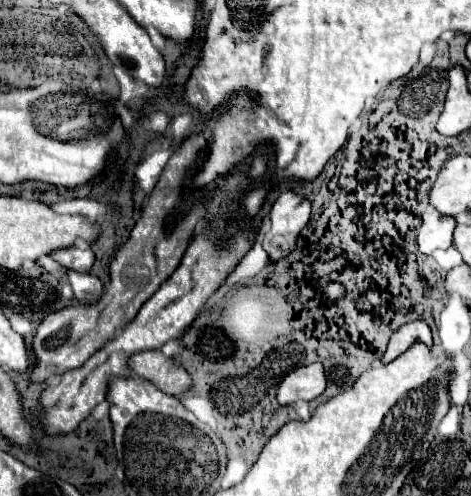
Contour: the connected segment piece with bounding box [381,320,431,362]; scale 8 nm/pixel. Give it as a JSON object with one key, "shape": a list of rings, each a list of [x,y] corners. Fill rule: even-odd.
{"shape":[[[413,320],[413,322],[407,322],[405,326],[401,326],[389,340],[389,346],[387,346],[387,352],[383,354],[381,362],[391,362],[395,360],[399,354],[403,354],[403,350],[407,350],[413,342],[425,342],[427,346],[431,346],[431,328],[425,320]]]}

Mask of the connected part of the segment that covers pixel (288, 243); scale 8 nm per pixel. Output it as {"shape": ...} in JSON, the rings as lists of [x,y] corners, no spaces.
{"shape":[[[287,188],[271,210],[271,228],[263,238],[263,248],[271,260],[285,258],[293,248],[297,234],[307,226],[311,216],[311,200]]]}

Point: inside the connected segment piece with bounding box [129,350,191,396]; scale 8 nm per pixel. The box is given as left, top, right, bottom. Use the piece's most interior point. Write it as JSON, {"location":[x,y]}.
{"location":[172,379]}

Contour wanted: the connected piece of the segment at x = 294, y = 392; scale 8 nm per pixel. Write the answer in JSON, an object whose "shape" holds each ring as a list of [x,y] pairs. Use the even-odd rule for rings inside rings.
{"shape":[[[321,362],[301,366],[285,376],[285,380],[281,382],[277,390],[277,400],[283,406],[299,398],[309,402],[325,392],[325,384],[327,384],[327,378],[325,378],[325,368],[321,366]]]}

